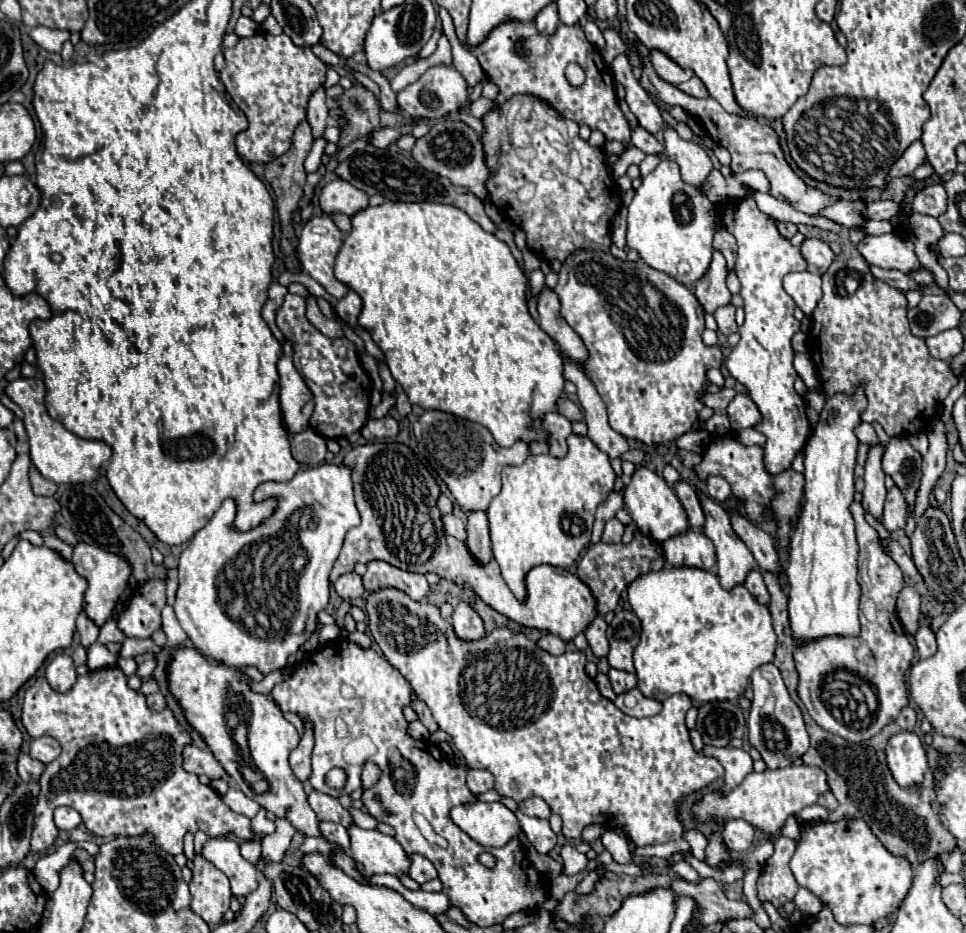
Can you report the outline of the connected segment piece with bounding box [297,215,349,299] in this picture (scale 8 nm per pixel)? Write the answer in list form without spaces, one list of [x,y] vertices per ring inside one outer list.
[[[325,215],[307,221],[297,243],[297,255],[303,271],[309,273],[317,283],[327,289],[327,293],[337,299],[341,299],[349,291],[349,287],[337,281],[333,275],[335,257],[341,245],[343,233]]]

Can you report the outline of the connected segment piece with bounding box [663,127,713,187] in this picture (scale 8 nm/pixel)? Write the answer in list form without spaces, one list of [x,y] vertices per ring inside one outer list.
[[[667,127],[663,131],[663,145],[665,145],[665,157],[673,159],[679,165],[683,181],[701,187],[701,183],[713,169],[713,163],[705,153],[705,149],[693,141],[681,139],[673,127]]]

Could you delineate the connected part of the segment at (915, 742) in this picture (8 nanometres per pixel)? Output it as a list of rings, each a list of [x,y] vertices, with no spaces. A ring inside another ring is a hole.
[[[905,731],[893,735],[887,743],[885,753],[891,775],[903,789],[919,785],[923,781],[923,775],[929,769],[929,765],[923,743],[915,733]]]

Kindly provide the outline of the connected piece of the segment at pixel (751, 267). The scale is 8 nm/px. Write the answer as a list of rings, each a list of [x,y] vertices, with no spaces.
[[[749,187],[749,195],[729,203],[721,209],[719,219],[723,227],[737,239],[739,253],[735,263],[735,275],[741,283],[741,297],[745,301],[745,323],[739,327],[741,341],[731,349],[725,365],[729,373],[745,385],[749,397],[759,407],[763,423],[755,429],[767,437],[765,443],[765,465],[771,475],[779,475],[783,469],[789,469],[795,455],[805,447],[811,425],[805,415],[805,401],[795,391],[793,383],[797,373],[793,369],[793,347],[791,337],[799,331],[799,321],[793,317],[795,301],[783,289],[783,277],[791,271],[805,271],[807,261],[799,253],[799,247],[793,247],[785,239],[775,219],[757,209],[755,199],[751,197],[755,189]]]

